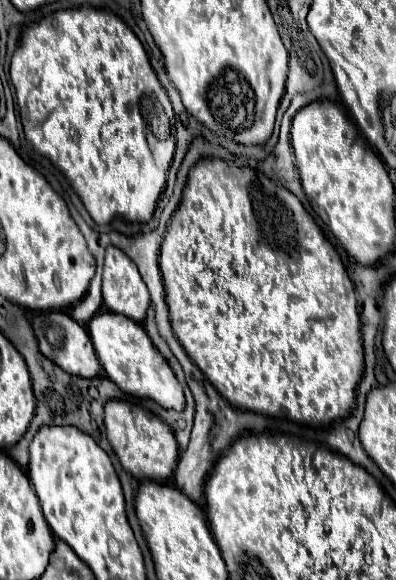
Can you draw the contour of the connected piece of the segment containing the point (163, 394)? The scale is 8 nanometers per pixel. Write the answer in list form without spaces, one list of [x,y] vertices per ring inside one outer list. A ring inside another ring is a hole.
[[[97,313],[89,321],[89,335],[95,347],[95,353],[101,361],[101,367],[121,391],[133,395],[133,397],[145,397],[153,399],[157,405],[169,411],[183,411],[185,409],[185,397],[183,389],[169,367],[169,361],[159,353],[159,349],[151,343],[147,331],[141,323],[135,323],[133,319],[117,313]]]

